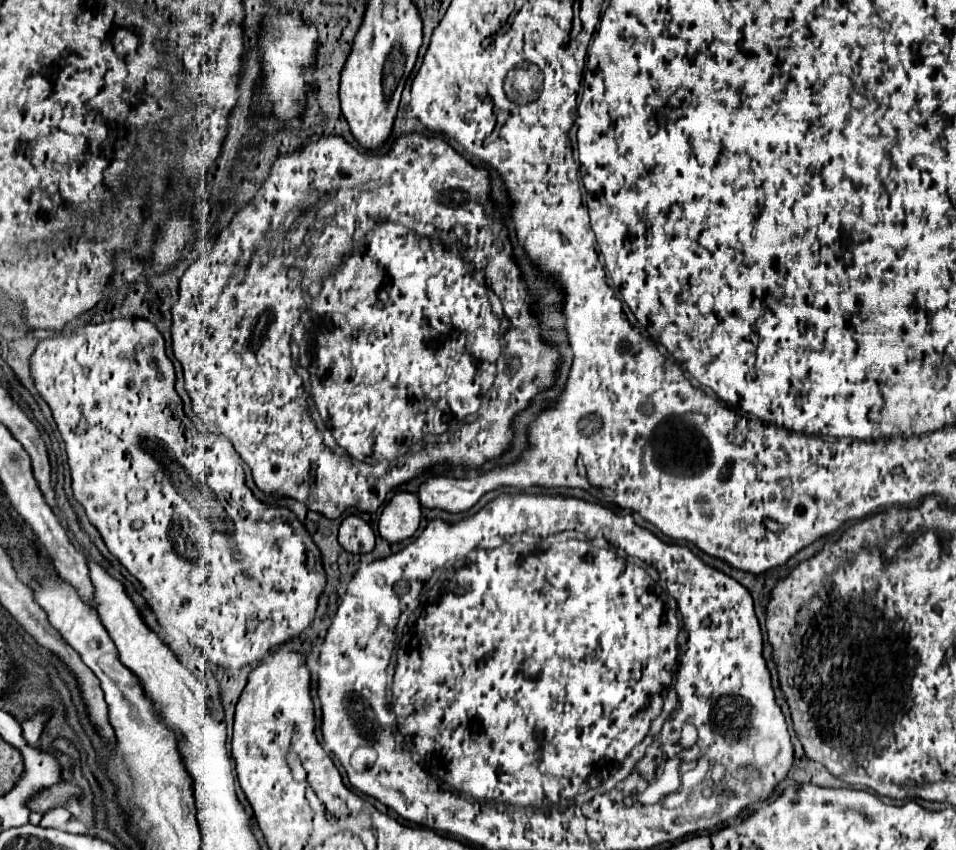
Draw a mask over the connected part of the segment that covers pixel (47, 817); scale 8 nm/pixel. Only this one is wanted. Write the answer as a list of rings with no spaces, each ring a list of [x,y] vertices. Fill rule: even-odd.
[[[52,810],[52,812],[46,812],[44,816],[42,816],[42,822],[40,822],[40,826],[44,828],[44,826],[48,826],[48,828],[60,828],[62,824],[66,824],[70,820],[70,812],[68,810]]]

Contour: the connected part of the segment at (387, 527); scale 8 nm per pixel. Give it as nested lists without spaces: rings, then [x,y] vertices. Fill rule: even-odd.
[[[398,492],[390,500],[390,504],[384,508],[379,524],[378,534],[388,544],[402,542],[406,538],[412,538],[420,524],[420,502],[414,494]]]

